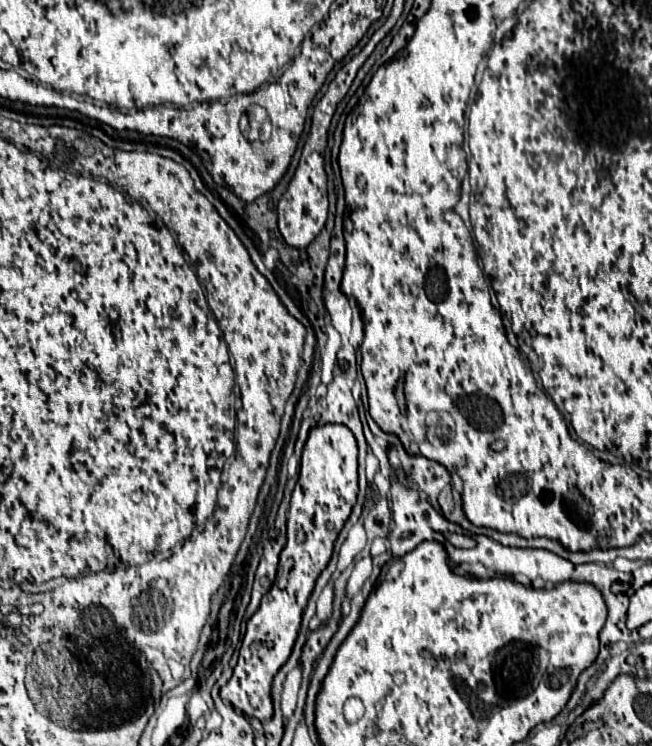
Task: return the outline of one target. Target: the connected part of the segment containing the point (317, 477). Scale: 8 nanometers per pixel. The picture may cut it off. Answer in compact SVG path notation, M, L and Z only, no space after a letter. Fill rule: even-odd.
M325 424L313 428L303 448L299 480L291 496L287 544L281 552L281 566L287 558L293 558L293 566L287 572L285 586L279 588L273 584L271 590L263 596L259 610L247 620L247 632L239 650L239 662L233 668L231 680L221 688L221 698L251 718L269 720L273 716L273 676L283 666L283 662L287 662L293 650L303 608L307 606L307 598L315 586L317 576L325 570L333 554L333 544L353 510L357 490L357 440L353 432L341 424ZM297 530L305 532L305 542L301 544L295 542Z

